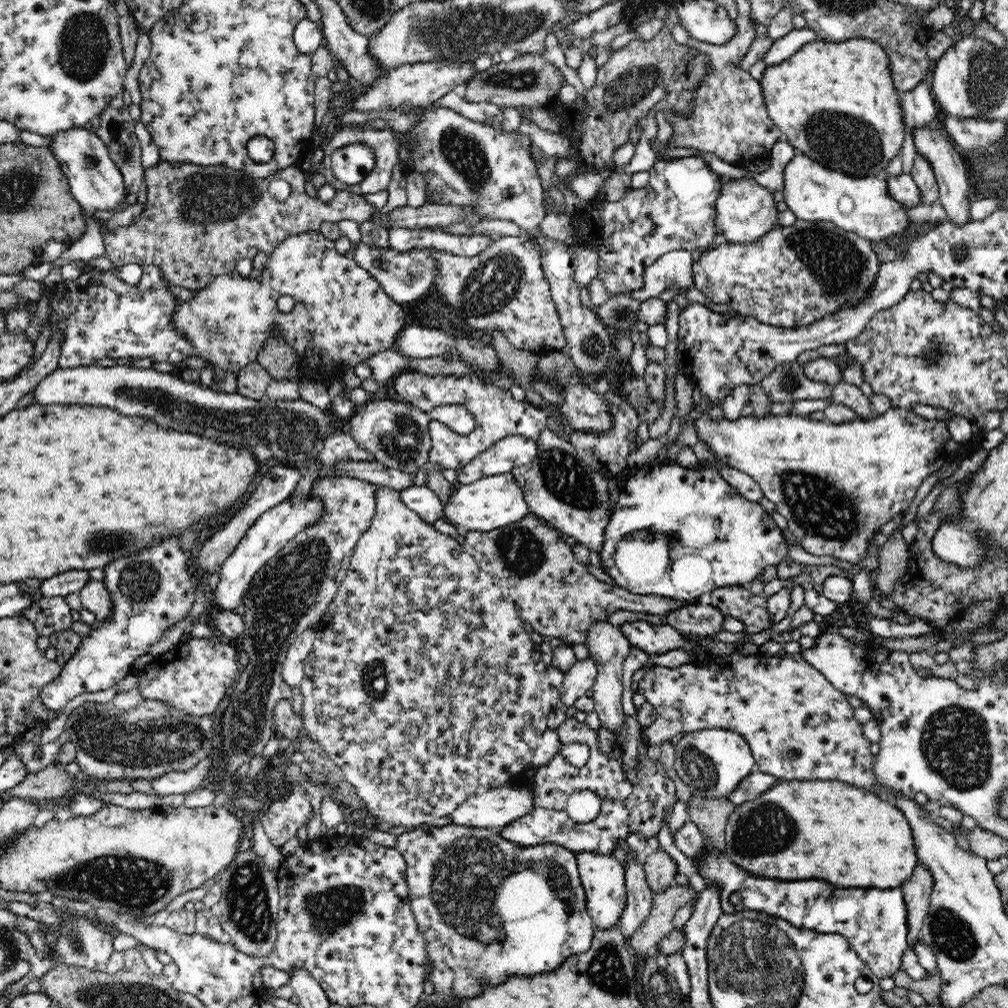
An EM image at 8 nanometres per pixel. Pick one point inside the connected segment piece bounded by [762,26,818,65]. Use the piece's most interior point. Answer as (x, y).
(782, 48)

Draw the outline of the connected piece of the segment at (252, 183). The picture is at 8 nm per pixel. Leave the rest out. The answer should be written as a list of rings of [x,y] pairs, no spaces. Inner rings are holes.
[[[160,160],[145,170],[145,180],[148,200],[144,212],[134,220],[134,224],[114,228],[101,235],[108,259],[116,268],[130,264],[143,267],[154,264],[160,268],[167,282],[197,291],[208,286],[218,276],[236,272],[236,263],[239,260],[252,261],[258,252],[264,252],[270,258],[274,248],[292,236],[306,232],[318,233],[320,226],[326,222],[354,220],[360,224],[370,220],[374,212],[378,212],[364,196],[347,190],[337,190],[336,196],[328,203],[310,198],[304,191],[304,172],[297,165],[283,168],[264,178],[252,178],[225,164],[204,166]],[[278,178],[290,184],[291,191],[285,202],[276,200],[268,191],[270,182]]]

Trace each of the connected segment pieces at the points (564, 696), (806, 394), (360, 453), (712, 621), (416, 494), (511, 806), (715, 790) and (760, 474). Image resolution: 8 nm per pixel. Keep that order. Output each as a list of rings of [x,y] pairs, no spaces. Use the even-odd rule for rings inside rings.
[[[592,657],[577,660],[565,673],[560,697],[566,707],[575,706],[576,700],[593,688],[598,675],[596,661]]]
[[[788,360],[760,382],[764,392],[773,402],[788,402],[796,399],[827,399],[833,386],[825,382],[810,380],[797,360]]]
[[[339,428],[327,434],[324,448],[319,452],[323,464],[334,466],[338,461],[374,461],[375,456],[366,449],[360,448],[351,433]]]
[[[686,603],[683,607],[668,611],[665,624],[673,626],[684,635],[712,636],[722,628],[725,614],[710,605]]]
[[[410,486],[402,489],[399,495],[402,502],[427,523],[443,518],[443,503],[432,489],[426,486]]]
[[[506,784],[491,788],[482,794],[470,795],[447,817],[456,825],[497,830],[508,826],[516,818],[528,816],[532,810],[534,810],[534,795],[531,788]]]
[[[721,728],[685,732],[674,744],[674,750],[676,760],[673,766],[678,776],[688,784],[693,796],[706,799],[727,798],[730,791],[757,768],[746,740],[737,732]]]
[[[700,404],[699,409],[698,407],[694,407],[694,405],[691,406],[686,426],[692,426],[692,424],[697,428],[698,440],[707,444],[708,450],[710,450],[716,458],[719,458],[723,464],[728,467],[738,469],[740,472],[748,474],[748,476],[756,481],[763,491],[763,495],[766,496],[770,502],[774,502],[776,512],[779,512],[786,518],[788,530],[792,532],[795,536],[795,540],[800,542],[802,548],[804,548],[806,552],[814,554],[814,556],[833,556],[838,560],[852,562],[852,564],[857,564],[867,556],[866,549],[868,543],[883,524],[886,524],[886,522],[892,520],[894,516],[907,510],[912,500],[914,500],[914,496],[916,496],[916,490],[918,490],[918,487],[922,484],[924,479],[938,472],[938,470],[940,470],[944,464],[948,463],[951,458],[964,458],[968,452],[978,448],[980,439],[980,437],[978,440],[974,439],[974,441],[968,444],[957,443],[950,437],[946,421],[926,419],[916,415],[916,413],[910,409],[906,410],[894,405],[888,408],[885,413],[870,420],[857,419],[849,423],[834,424],[830,421],[817,421],[809,418],[809,416],[798,416],[794,414],[767,414],[763,417],[740,415],[733,421],[726,419],[726,417],[721,420],[712,421],[704,404]]]

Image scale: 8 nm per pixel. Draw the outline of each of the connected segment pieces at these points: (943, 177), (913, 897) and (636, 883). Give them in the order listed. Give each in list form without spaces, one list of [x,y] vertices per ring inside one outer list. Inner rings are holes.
[[[927,125],[916,127],[911,135],[917,154],[921,154],[930,163],[931,169],[934,171],[939,186],[939,200],[946,209],[949,220],[957,226],[970,224],[971,204],[966,194],[970,188],[970,174],[966,173],[964,160],[956,152],[957,147],[942,129],[934,129]]]
[[[918,863],[913,868],[912,876],[909,876],[909,879],[899,887],[903,892],[907,908],[908,947],[914,949],[915,944],[920,942],[923,918],[929,909],[933,876],[923,864]]]
[[[629,854],[625,866],[625,885],[627,901],[621,912],[618,926],[624,936],[629,938],[648,916],[654,895],[657,893],[652,892],[648,886],[643,866],[636,863]]]

